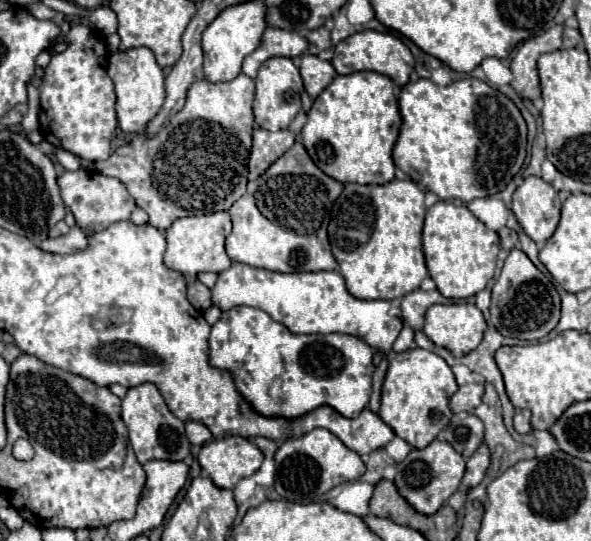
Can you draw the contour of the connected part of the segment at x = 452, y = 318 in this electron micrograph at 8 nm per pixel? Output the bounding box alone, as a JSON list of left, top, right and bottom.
[426,303,486,357]

